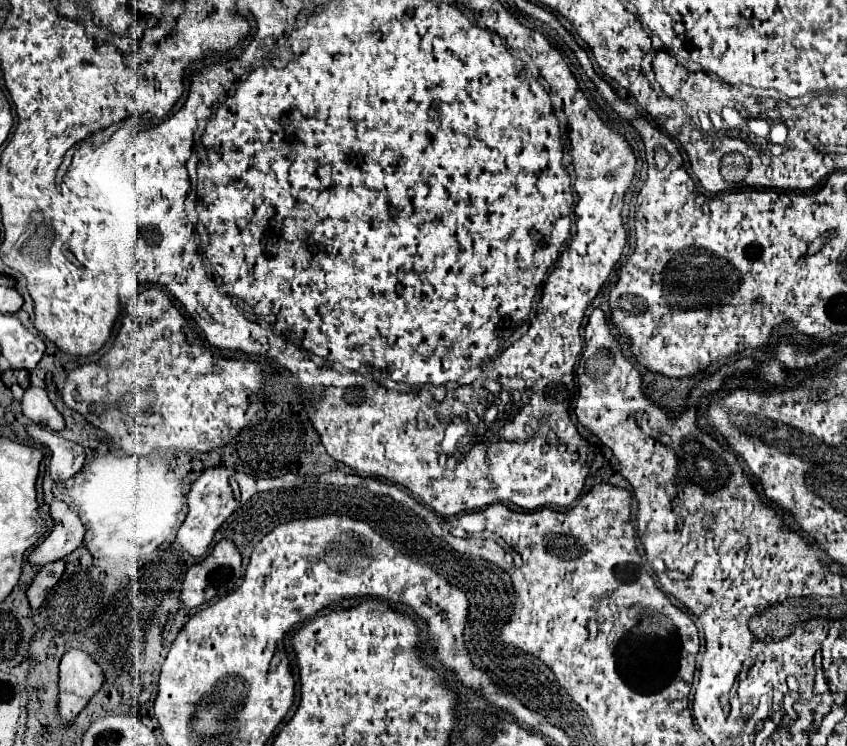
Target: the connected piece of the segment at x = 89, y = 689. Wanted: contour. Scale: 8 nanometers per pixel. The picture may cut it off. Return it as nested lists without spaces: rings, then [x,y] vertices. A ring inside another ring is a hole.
[[[81,647],[67,649],[59,667],[59,715],[71,723],[89,699],[101,689],[105,673]]]

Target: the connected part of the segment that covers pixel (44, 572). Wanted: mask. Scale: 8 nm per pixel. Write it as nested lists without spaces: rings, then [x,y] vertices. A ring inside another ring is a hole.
[[[63,559],[61,561],[53,561],[53,563],[49,563],[49,565],[39,569],[39,573],[35,575],[31,587],[27,589],[27,597],[29,597],[29,603],[31,603],[33,611],[45,601],[49,589],[59,581],[63,571],[65,571],[65,561]]]

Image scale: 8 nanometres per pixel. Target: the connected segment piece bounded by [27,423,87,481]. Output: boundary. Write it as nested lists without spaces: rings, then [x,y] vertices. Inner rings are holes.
[[[35,423],[27,427],[27,433],[35,441],[43,443],[53,453],[53,463],[49,465],[51,467],[49,473],[55,481],[67,481],[83,469],[87,455],[85,455],[85,449],[79,443],[67,441],[67,439],[59,437],[55,431],[43,429]]]

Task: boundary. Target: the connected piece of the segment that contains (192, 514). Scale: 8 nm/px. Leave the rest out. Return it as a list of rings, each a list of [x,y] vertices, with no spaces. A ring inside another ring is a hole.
[[[211,467],[211,469],[205,469],[201,473],[201,477],[191,485],[191,491],[187,495],[189,513],[187,513],[185,521],[181,523],[181,527],[177,531],[177,541],[193,555],[193,563],[200,560],[194,557],[201,557],[209,549],[209,543],[211,543],[215,531],[225,523],[225,519],[243,501],[249,499],[247,495],[253,495],[257,491],[255,485],[257,485],[257,481],[249,481],[247,475],[241,475],[241,473],[237,473],[233,469],[227,469],[227,467]]]

